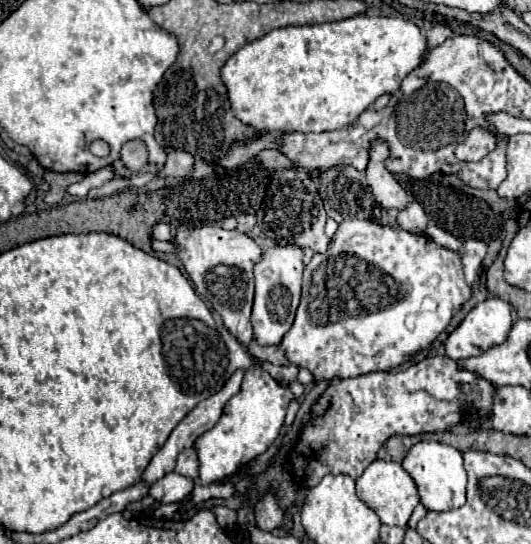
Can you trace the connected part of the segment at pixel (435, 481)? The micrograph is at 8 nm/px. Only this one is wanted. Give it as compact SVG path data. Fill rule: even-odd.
M420 441L416 443L402 461L402 467L410 473L418 487L420 501L428 511L452 511L466 503L466 469L462 463L462 453L450 445Z

